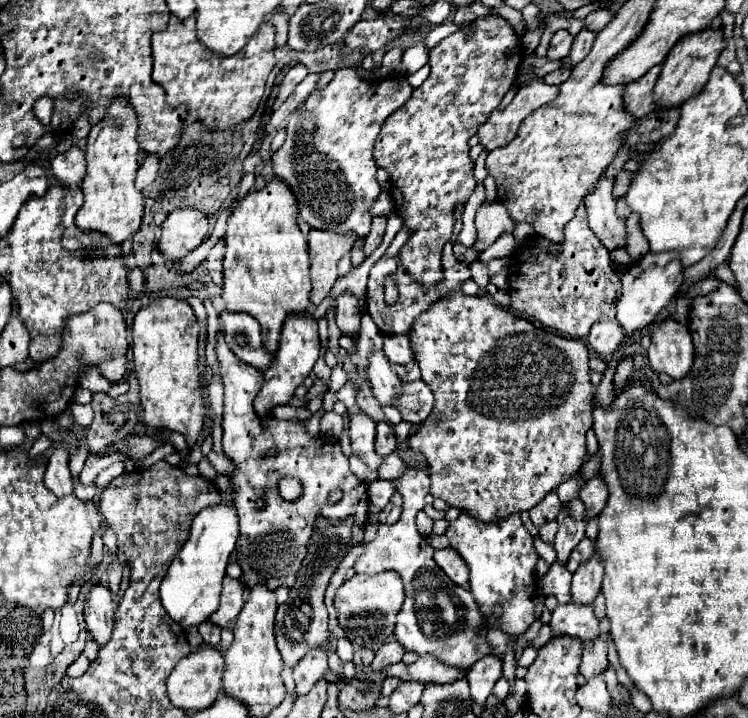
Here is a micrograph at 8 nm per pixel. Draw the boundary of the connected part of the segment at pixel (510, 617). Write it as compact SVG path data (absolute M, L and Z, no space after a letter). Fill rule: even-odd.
M465 512L453 520L445 532L449 544L459 556L467 562L471 570L471 594L475 596L479 608L487 616L489 624L499 624L505 634L521 634L525 632L533 620L533 594L535 594L535 564L539 560L533 538L525 530L519 514L509 516L499 524L479 524ZM499 604L503 608L501 618L493 616L493 606Z

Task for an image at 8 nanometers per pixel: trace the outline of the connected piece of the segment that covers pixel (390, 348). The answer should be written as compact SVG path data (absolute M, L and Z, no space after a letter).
M385 336L383 340L383 352L391 364L407 366L411 364L411 346L407 336Z

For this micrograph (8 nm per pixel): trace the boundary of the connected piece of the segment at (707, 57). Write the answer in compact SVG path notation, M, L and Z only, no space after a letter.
M703 30L703 32L683 36L679 44L675 44L675 48L667 54L667 60L663 62L661 76L655 84L657 106L659 108L679 106L683 104L683 100L687 100L687 96L693 96L695 92L699 92L699 88L703 88L703 84L707 82L707 76L711 74L713 66L717 64L717 58L723 48L725 48L723 30Z

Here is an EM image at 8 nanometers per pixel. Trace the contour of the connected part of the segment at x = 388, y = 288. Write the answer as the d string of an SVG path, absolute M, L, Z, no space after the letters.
M387 278L387 280L385 280L385 290L383 290L383 294L385 294L385 304L397 304L397 300L399 300L399 290L397 290L397 282L395 282L393 278Z

